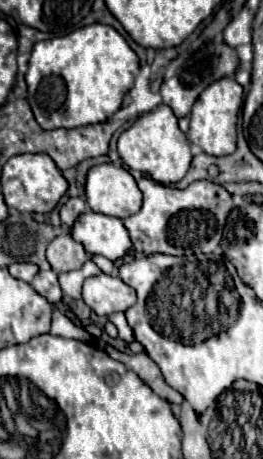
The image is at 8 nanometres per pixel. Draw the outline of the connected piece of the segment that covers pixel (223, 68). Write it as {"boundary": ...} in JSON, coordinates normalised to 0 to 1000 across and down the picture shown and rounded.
{"boundary":[[[825,74],[802,92],[779,92],[757,100],[749,113],[734,113],[703,139],[650,166],[650,170],[627,170],[620,183],[612,183],[612,209],[620,209],[620,222],[665,244],[673,257],[688,253],[711,253],[726,244],[726,231],[741,227],[741,218],[757,214],[757,205],[795,187],[810,183],[817,174],[833,170],[856,170],[856,166],[886,166],[909,148],[909,122],[901,122],[901,109],[878,105],[871,96],[848,92],[848,74]]]}

